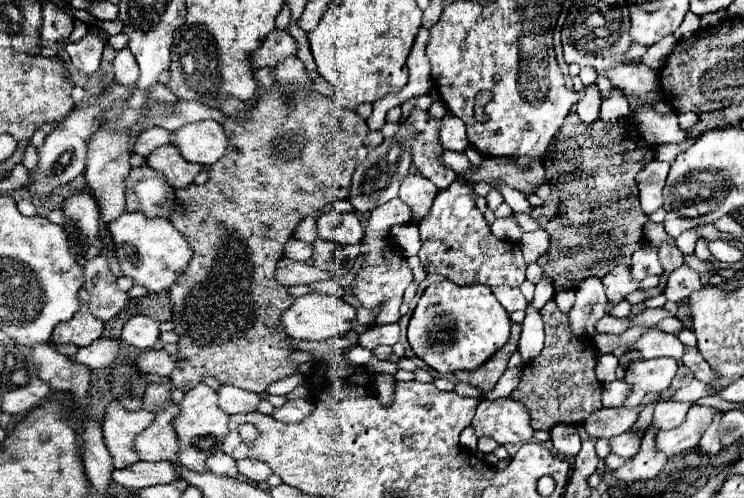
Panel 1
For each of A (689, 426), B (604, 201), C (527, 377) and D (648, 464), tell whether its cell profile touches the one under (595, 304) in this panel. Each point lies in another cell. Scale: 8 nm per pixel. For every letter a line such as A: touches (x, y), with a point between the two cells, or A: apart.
A: apart
B: touches (590, 277)
C: touches (574, 333)
D: apart

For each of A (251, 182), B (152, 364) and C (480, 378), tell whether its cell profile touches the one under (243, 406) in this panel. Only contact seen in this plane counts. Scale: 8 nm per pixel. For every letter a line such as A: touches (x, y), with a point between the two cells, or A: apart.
A: touches (240, 388)
B: apart
C: apart

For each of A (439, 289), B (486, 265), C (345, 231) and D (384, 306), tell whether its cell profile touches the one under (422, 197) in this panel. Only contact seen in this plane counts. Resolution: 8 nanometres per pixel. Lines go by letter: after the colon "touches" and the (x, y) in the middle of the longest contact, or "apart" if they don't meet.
A: apart
B: touches (430, 208)
C: apart
D: touches (407, 205)

